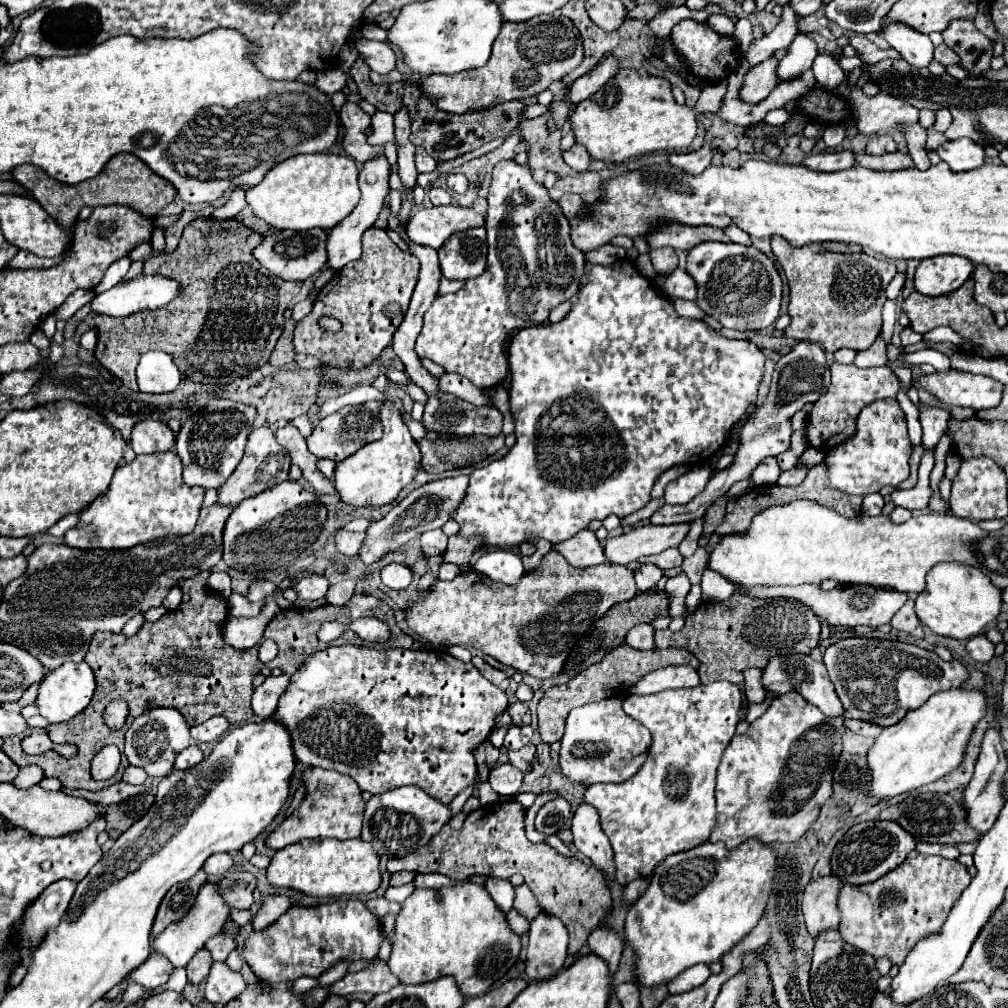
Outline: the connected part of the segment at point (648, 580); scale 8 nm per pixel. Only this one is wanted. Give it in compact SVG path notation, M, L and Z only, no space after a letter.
M642 564L636 572L636 586L640 592L646 592L658 584L658 580L664 576L662 570L654 564Z

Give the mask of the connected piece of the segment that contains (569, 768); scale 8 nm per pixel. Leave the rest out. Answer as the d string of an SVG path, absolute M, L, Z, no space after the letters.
M612 696L574 708L566 718L566 732L560 742L560 766L572 782L586 786L596 782L620 784L632 778L642 766L646 758L642 754L646 754L650 746L650 732L622 710L620 696Z

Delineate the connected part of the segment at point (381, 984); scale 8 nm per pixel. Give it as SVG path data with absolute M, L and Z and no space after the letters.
M376 958L366 970L348 974L342 980L338 980L336 984L332 984L328 988L328 992L330 994L342 994L342 996L348 996L348 994L354 994L354 992L380 994L380 992L392 990L398 984L400 984L400 980L390 972L388 964L384 964Z

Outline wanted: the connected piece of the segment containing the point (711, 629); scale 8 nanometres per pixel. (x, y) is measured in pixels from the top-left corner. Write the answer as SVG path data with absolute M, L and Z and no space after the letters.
M740 590L728 600L700 602L700 606L686 618L684 628L676 634L668 628L655 632L656 648L686 648L700 660L698 674L704 684L716 680L742 684L744 668L764 668L768 658L780 654L810 654L818 640L820 620L806 604L784 598L752 598Z

